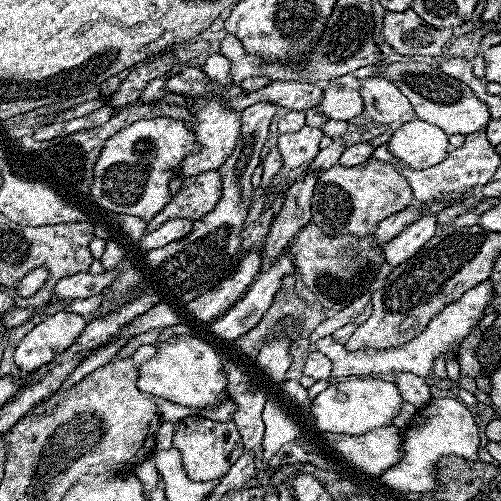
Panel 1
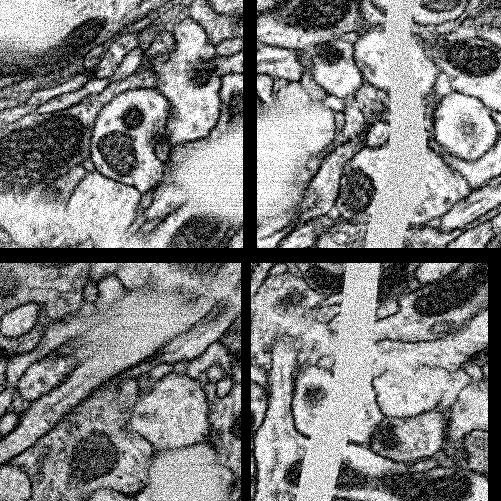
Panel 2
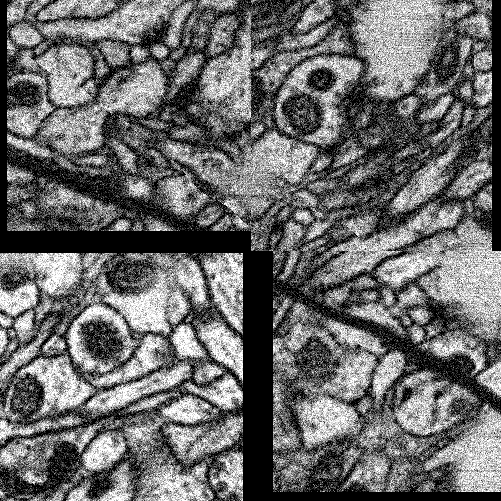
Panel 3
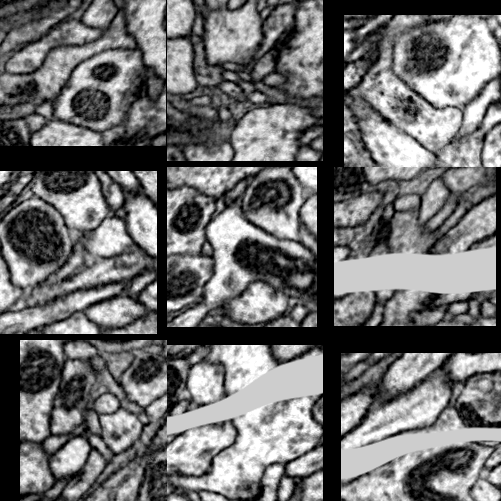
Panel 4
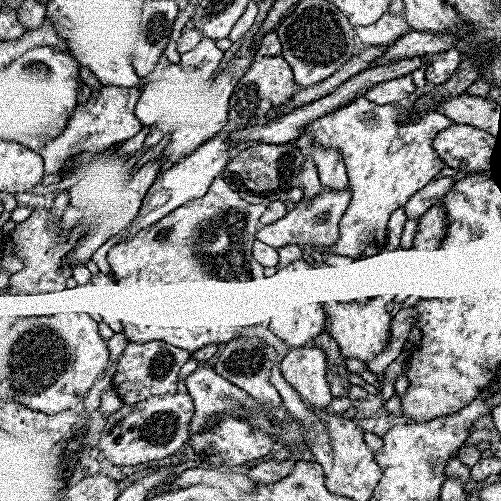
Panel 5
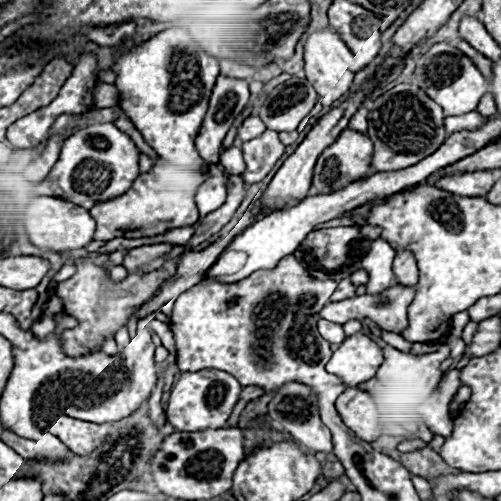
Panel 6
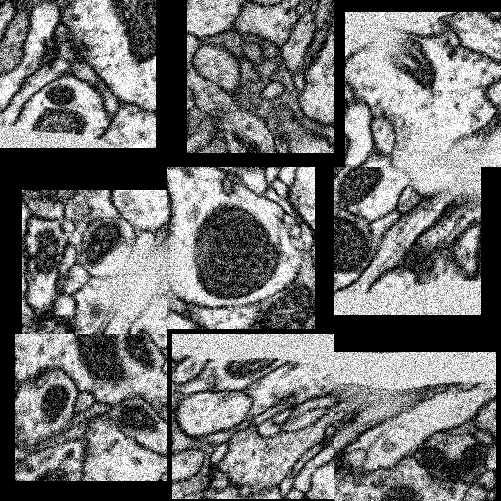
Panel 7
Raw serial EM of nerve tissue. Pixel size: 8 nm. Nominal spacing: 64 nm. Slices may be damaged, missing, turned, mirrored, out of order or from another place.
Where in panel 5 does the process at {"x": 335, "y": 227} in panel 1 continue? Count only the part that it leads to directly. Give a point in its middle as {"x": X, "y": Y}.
{"x": 270, "y": 83}

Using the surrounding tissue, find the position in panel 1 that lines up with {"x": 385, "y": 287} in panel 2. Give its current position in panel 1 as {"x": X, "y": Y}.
{"x": 362, "y": 287}

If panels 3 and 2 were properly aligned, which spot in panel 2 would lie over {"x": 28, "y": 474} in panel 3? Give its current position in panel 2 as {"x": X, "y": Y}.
{"x": 333, "y": 272}

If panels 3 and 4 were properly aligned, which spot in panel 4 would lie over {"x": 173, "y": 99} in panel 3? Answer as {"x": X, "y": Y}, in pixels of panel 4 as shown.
{"x": 275, "y": 47}

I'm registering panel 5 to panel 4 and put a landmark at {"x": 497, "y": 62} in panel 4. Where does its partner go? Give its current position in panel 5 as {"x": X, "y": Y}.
{"x": 108, "y": 360}

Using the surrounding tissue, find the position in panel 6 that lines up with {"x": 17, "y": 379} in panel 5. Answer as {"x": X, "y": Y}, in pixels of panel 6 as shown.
{"x": 46, "y": 416}

